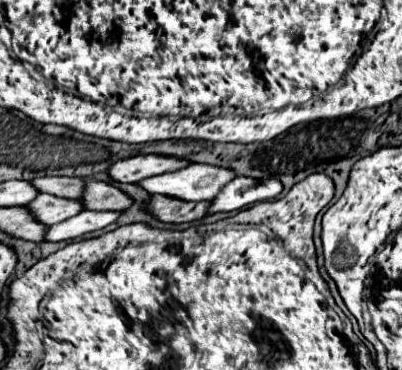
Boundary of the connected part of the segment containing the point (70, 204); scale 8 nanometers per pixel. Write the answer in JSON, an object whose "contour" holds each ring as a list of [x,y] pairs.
{"contour":[[[37,194],[35,200],[31,200],[25,208],[33,216],[33,220],[45,226],[59,224],[83,210],[79,206],[79,200],[61,200],[57,196],[47,196],[47,194]]]}

